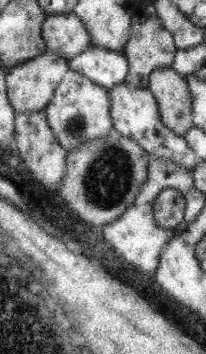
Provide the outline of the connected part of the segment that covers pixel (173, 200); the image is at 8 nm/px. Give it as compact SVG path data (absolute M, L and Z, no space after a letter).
M165 189L156 196L153 214L155 222L165 230L179 228L184 222L186 200L177 189Z

